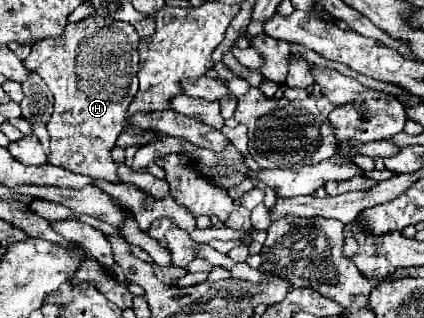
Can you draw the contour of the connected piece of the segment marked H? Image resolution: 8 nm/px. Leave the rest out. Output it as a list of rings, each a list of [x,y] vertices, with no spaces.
[[[89,17],[89,19],[83,19],[83,21],[77,21],[77,23],[67,23],[65,31],[57,37],[49,37],[49,39],[43,39],[39,43],[35,43],[31,47],[31,55],[25,59],[25,67],[39,73],[43,77],[43,81],[47,83],[47,87],[51,89],[51,93],[55,95],[55,111],[53,115],[49,117],[47,121],[47,131],[51,135],[51,153],[49,153],[49,163],[55,165],[55,167],[63,167],[71,173],[81,173],[81,175],[89,175],[93,179],[103,179],[103,181],[109,181],[109,183],[121,183],[119,175],[117,175],[117,165],[111,157],[111,149],[115,147],[115,141],[119,137],[119,133],[123,131],[123,125],[125,125],[125,113],[127,113],[127,107],[129,103],[133,101],[135,97],[135,91],[137,91],[137,65],[139,65],[139,51],[137,51],[137,43],[139,43],[139,35],[137,31],[129,25],[129,23],[123,23],[123,21],[115,21],[113,17]]]

